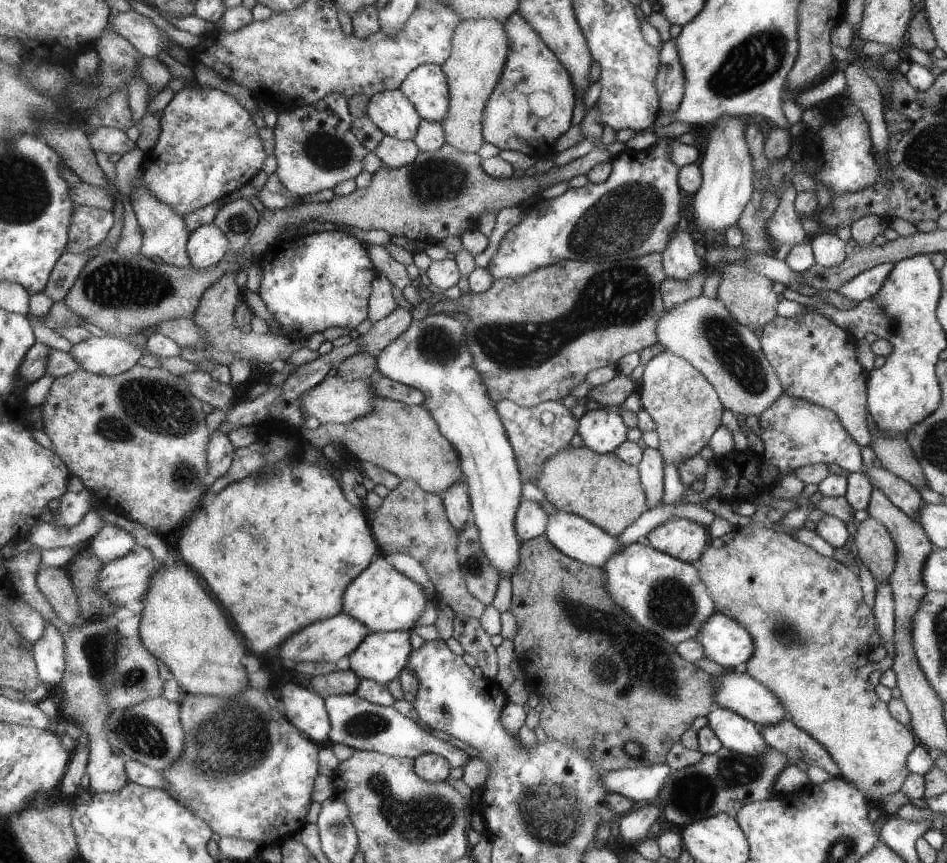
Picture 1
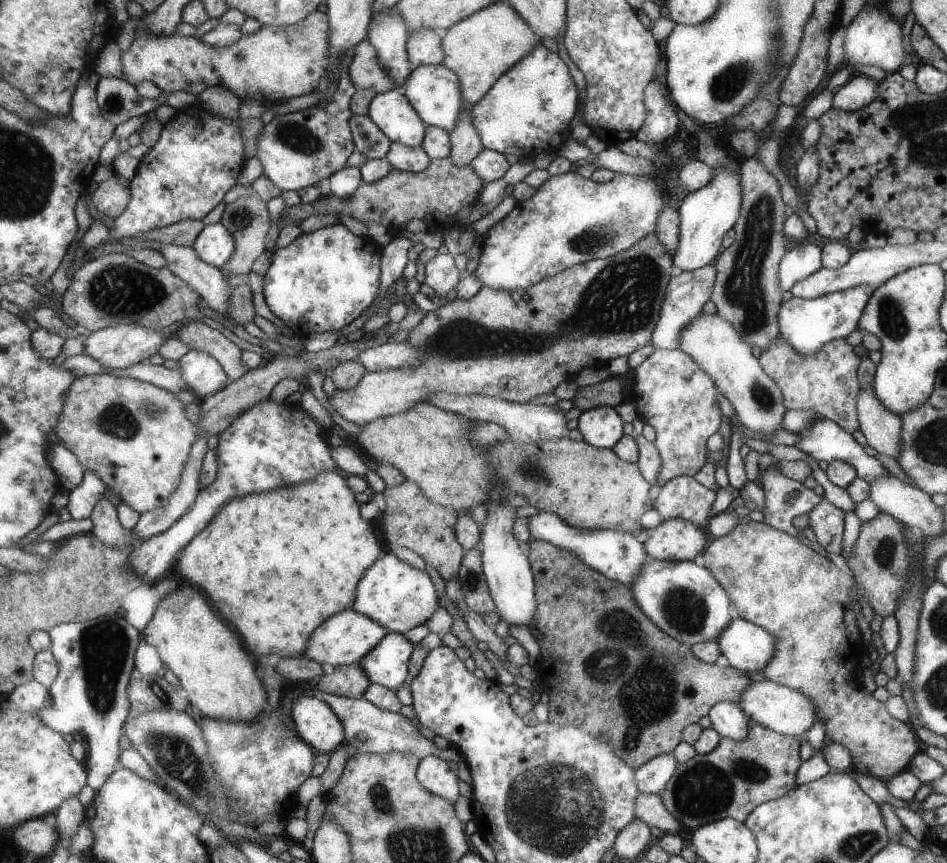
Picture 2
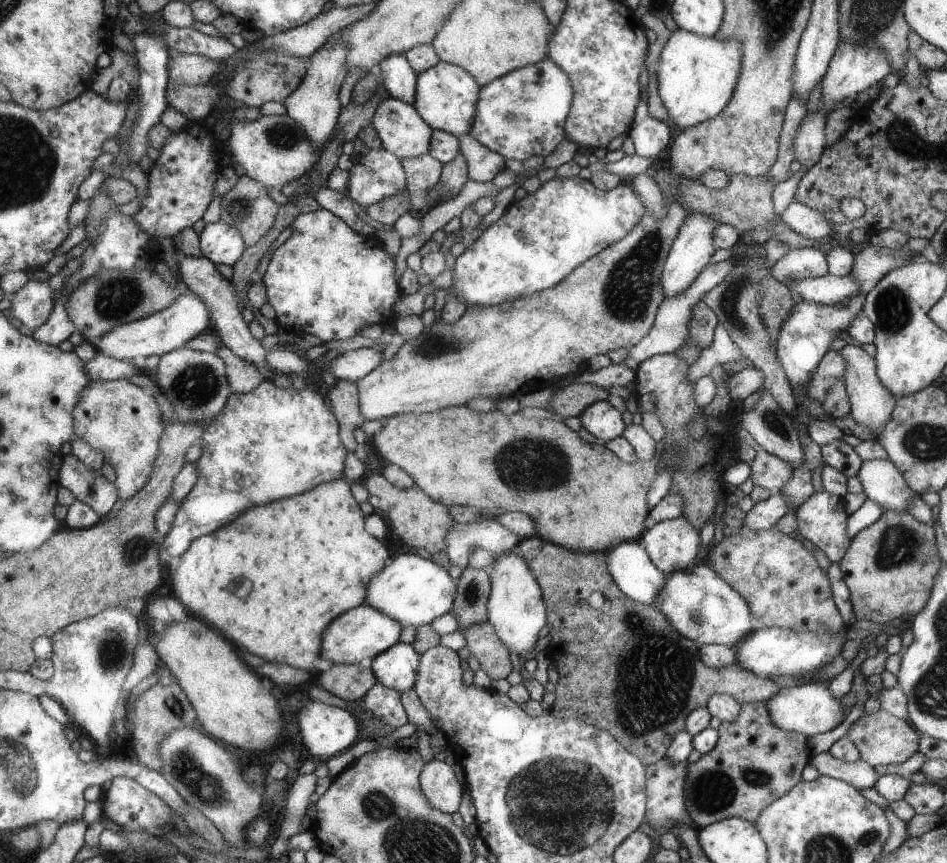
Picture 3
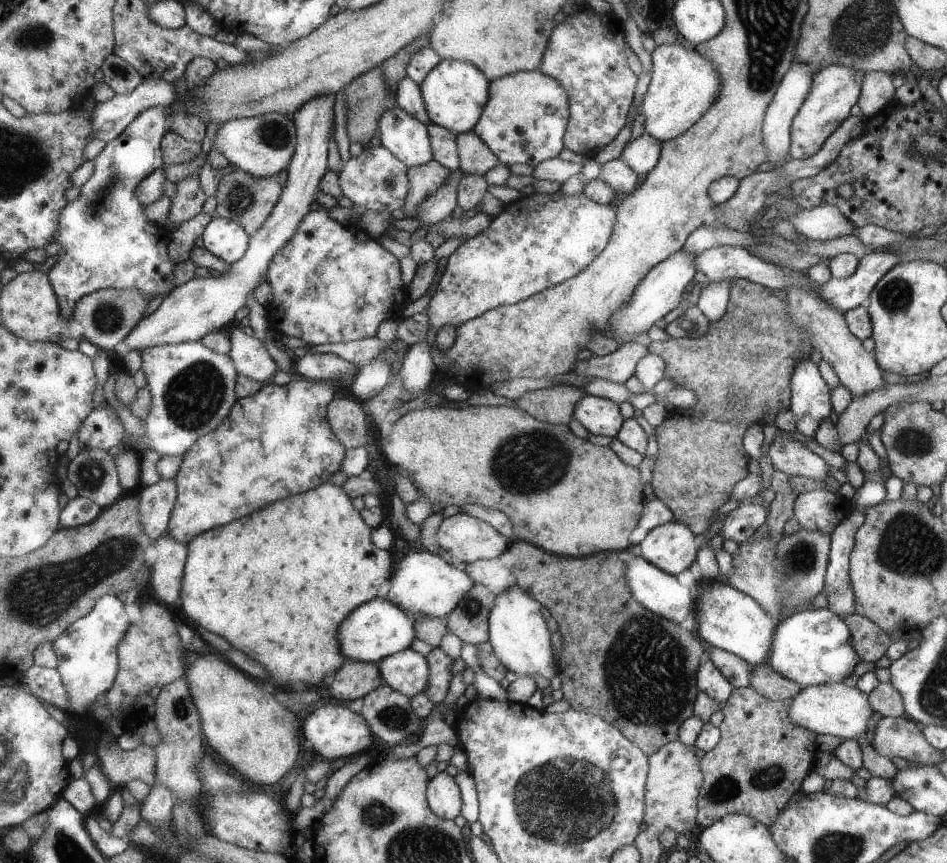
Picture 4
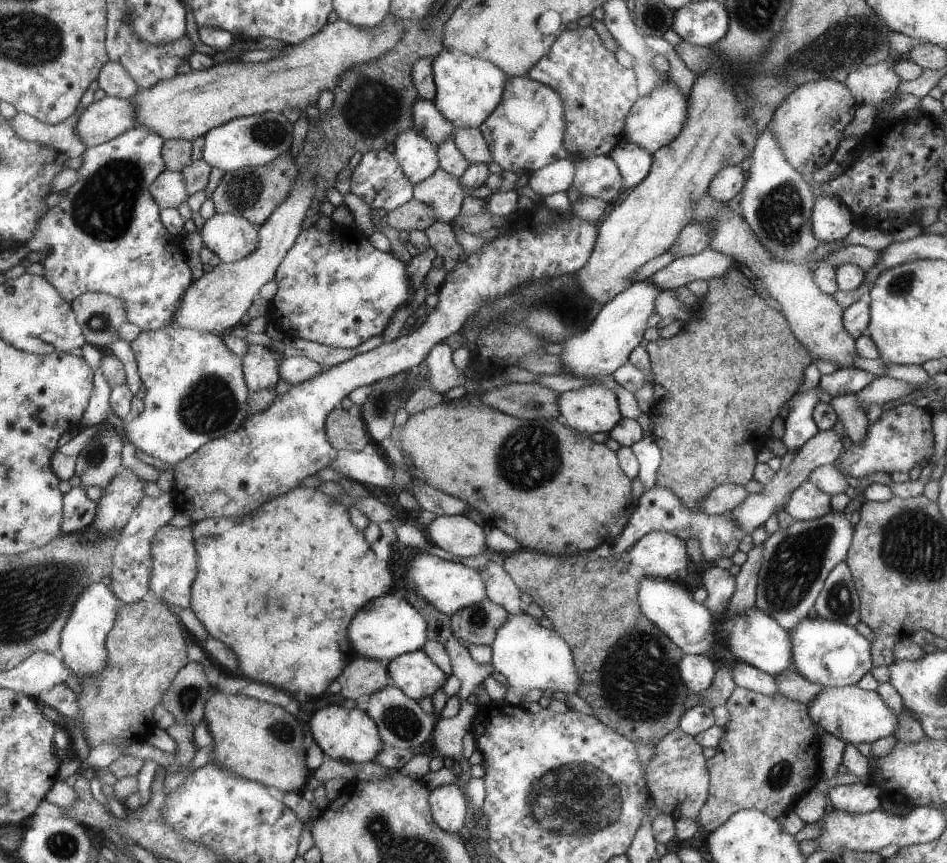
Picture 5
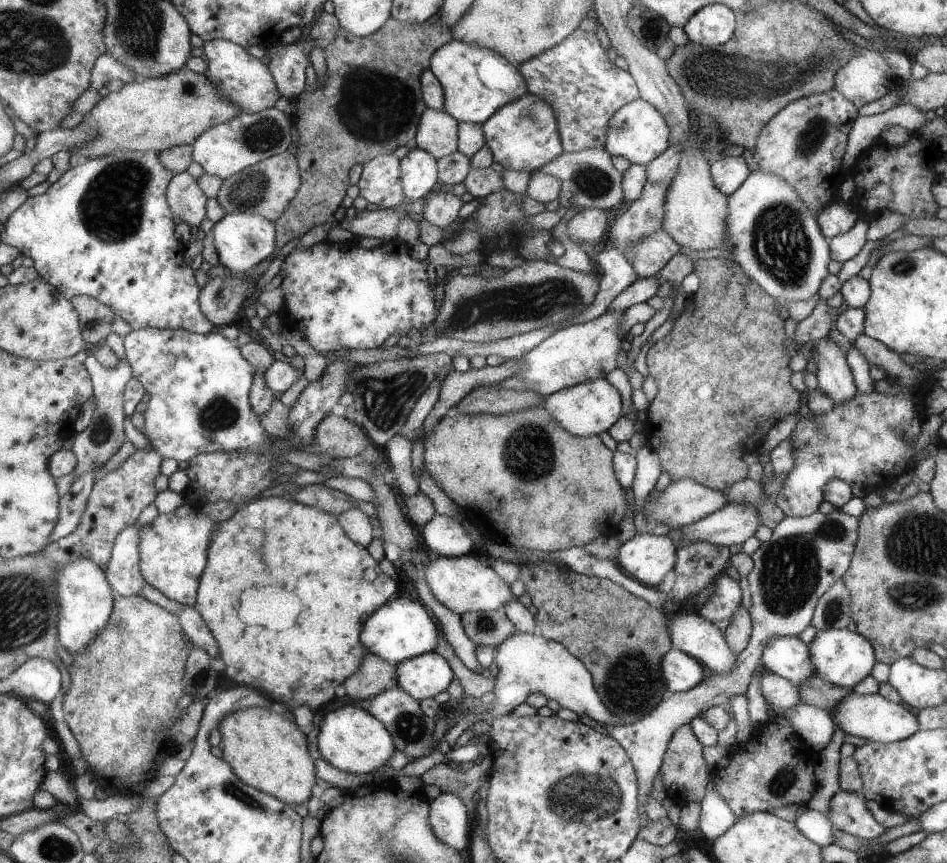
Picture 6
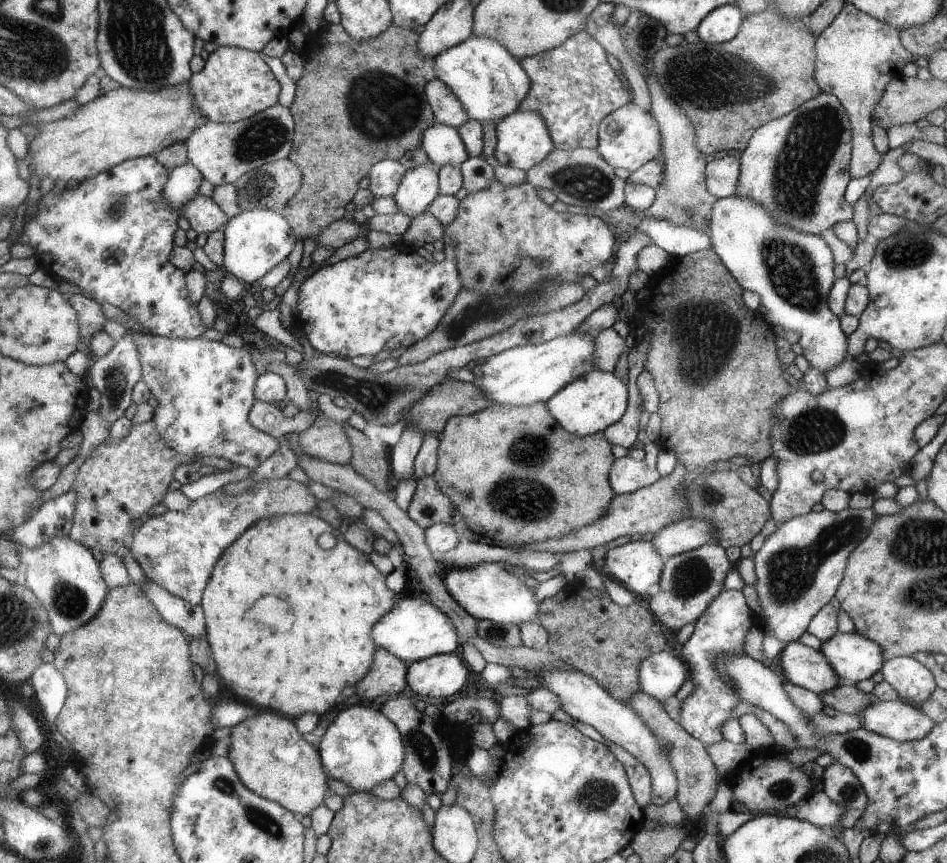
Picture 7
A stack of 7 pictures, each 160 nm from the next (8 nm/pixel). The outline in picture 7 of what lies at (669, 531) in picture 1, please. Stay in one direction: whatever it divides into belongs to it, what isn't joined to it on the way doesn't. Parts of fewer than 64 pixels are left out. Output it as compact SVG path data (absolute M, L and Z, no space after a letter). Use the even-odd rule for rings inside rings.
M631 539L608 550L599 572L618 580L639 597L651 584L660 580L659 574L664 568L661 557L651 541Z

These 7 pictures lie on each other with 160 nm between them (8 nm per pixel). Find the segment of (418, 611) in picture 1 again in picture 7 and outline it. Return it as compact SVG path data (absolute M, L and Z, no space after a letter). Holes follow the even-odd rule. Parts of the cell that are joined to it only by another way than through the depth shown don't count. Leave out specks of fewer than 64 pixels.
M481 563L469 568L448 569L443 583L456 603L473 618L517 626L539 618L540 600L536 598L535 592L502 563Z

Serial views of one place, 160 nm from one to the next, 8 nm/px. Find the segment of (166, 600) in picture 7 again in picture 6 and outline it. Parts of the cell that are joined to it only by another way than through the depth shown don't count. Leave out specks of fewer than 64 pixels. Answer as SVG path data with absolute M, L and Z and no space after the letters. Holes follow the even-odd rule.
M190 606L182 607L182 611L178 615L191 646L201 647L214 659L219 658L219 644L217 644L213 632L209 630L203 615L195 607Z

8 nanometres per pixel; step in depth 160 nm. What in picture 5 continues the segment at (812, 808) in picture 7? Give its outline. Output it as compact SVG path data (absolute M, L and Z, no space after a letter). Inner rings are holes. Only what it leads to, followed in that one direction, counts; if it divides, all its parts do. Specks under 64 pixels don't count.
M860 781L858 784L838 785L827 790L828 799L835 810L851 814L867 814L880 807L880 792L873 784Z

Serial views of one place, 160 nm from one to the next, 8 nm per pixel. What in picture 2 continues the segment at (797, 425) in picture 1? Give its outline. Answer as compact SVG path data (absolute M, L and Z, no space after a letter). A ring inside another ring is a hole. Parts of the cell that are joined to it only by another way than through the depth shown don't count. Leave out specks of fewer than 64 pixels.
M822 417L821 419L815 419L806 429L797 433L799 438L794 444L795 448L811 456L813 460L816 460L822 466L829 461L847 463L854 468L857 477L868 483L888 474L888 470L877 460L877 457L867 455L867 452L851 437L851 434L832 420Z

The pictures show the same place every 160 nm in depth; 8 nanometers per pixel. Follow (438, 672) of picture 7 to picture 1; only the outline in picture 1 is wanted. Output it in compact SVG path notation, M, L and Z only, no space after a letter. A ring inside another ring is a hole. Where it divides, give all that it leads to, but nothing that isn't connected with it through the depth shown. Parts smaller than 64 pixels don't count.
M389 631L368 634L359 648L349 656L349 668L353 669L362 679L373 679L387 686L408 666L408 660L414 649L411 646L411 631Z

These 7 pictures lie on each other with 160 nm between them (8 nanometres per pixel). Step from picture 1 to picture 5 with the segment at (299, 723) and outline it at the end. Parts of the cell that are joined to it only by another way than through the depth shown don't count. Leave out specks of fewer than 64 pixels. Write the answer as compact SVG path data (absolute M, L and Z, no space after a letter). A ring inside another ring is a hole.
M337 704L335 706L325 706L314 713L308 728L326 757L341 762L372 763L375 756L383 750L383 744L385 744L377 722L371 718L369 713L359 710L357 707L349 710L349 708L337 706Z

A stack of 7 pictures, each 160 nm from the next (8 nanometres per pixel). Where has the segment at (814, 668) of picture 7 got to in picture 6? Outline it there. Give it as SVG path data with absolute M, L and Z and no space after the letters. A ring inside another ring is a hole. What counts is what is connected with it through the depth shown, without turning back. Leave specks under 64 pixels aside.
M789 635L773 637L764 646L759 664L763 670L772 672L795 686L815 672L807 646L799 637Z

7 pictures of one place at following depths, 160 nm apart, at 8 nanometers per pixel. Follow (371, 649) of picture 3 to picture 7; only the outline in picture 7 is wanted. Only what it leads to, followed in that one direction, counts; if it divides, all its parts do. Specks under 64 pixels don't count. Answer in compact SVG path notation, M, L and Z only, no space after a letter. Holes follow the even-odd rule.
M403 595L396 599L396 604L389 614L381 617L375 628L372 628L372 639L379 648L390 650L410 664L433 655L451 652L457 646L455 629L447 621L445 612L441 612L435 604Z

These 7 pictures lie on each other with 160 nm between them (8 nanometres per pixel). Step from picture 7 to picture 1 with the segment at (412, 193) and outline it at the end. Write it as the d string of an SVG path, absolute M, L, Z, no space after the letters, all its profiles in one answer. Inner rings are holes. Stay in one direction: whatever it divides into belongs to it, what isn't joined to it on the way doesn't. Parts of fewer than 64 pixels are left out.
M401 89L384 90L370 97L368 115L386 135L404 141L414 140L423 120Z

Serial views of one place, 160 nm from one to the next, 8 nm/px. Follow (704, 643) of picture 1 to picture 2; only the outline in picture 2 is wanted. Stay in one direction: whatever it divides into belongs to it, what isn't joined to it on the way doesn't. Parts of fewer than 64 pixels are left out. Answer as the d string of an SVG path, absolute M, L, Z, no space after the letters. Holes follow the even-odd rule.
M733 618L712 640L719 647L721 662L745 674L763 669L776 652L775 636L745 619Z

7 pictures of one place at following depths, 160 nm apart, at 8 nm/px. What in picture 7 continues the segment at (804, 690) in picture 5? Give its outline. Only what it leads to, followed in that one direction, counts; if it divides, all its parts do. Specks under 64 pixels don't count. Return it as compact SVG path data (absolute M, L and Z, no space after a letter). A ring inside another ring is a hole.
M845 682L825 693L819 693L818 697L821 699L822 706L828 706L838 713L847 715L857 715L873 699L871 694L862 693L855 685Z

